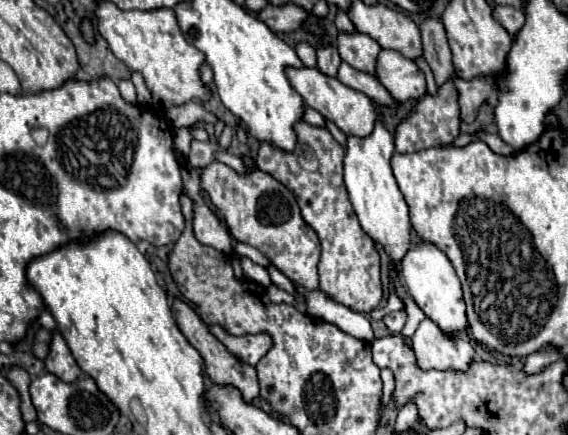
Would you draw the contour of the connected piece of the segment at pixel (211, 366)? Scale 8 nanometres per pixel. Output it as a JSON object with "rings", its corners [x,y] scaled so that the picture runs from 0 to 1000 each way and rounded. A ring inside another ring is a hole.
{"rings":[[[308,692],[308,710],[312,710],[312,747],[319,756],[319,766],[329,775],[329,784],[354,811],[357,830],[361,830],[361,857],[364,867],[371,871],[371,880],[379,885],[407,885],[414,894],[424,899],[424,913],[431,926],[445,926],[445,917],[456,913],[456,880],[452,880],[452,857],[449,857],[449,844],[442,839],[431,839],[428,830],[421,830],[417,821],[410,821],[396,793],[389,793],[364,756],[364,747],[350,733],[350,724],[322,692]]]}

